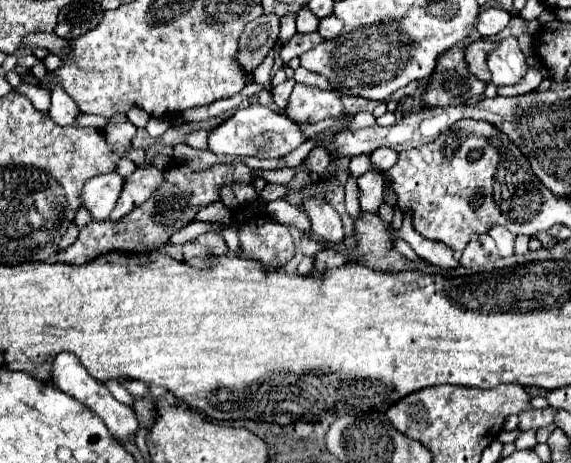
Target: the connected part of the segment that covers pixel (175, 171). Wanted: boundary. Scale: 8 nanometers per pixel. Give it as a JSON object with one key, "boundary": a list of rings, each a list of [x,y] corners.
{"boundary":[[[172,160],[170,166],[164,170],[162,186],[154,192],[152,198],[142,202],[142,206],[136,206],[136,210],[132,210],[118,222],[92,220],[84,230],[80,230],[76,242],[70,248],[56,254],[56,260],[68,264],[86,264],[112,250],[118,252],[122,250],[130,254],[148,254],[164,246],[174,232],[188,226],[204,206],[218,202],[220,188],[224,184],[234,184],[234,182],[254,184],[254,178],[256,178],[256,170],[248,168],[246,164],[212,164],[210,168],[204,170],[192,170],[188,164]]]}

